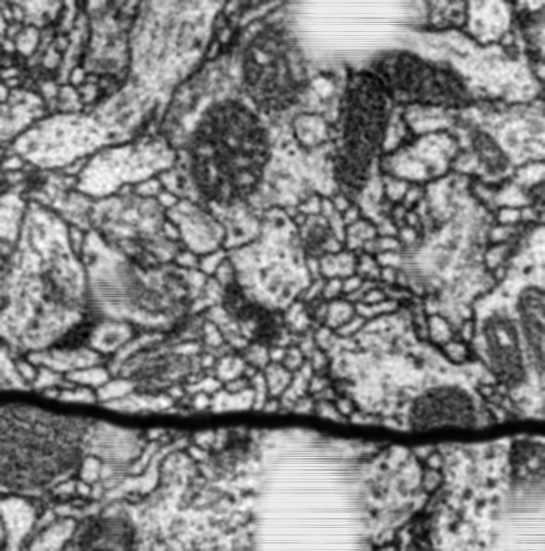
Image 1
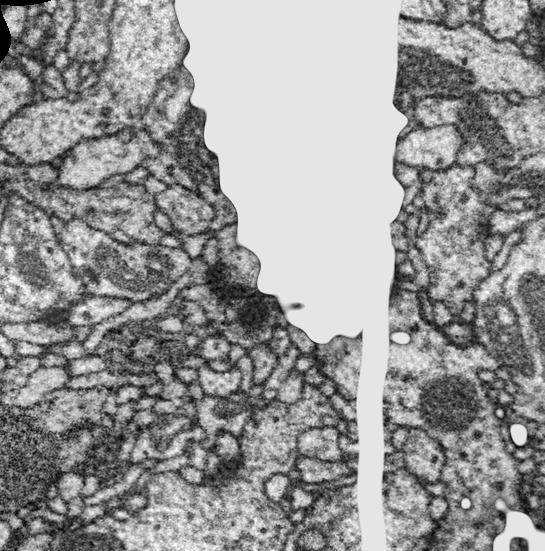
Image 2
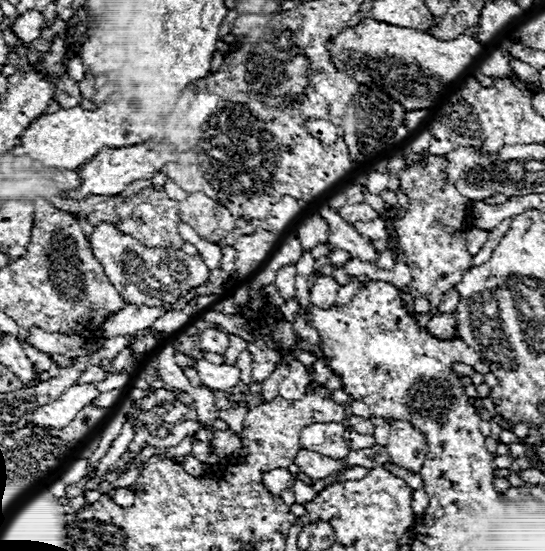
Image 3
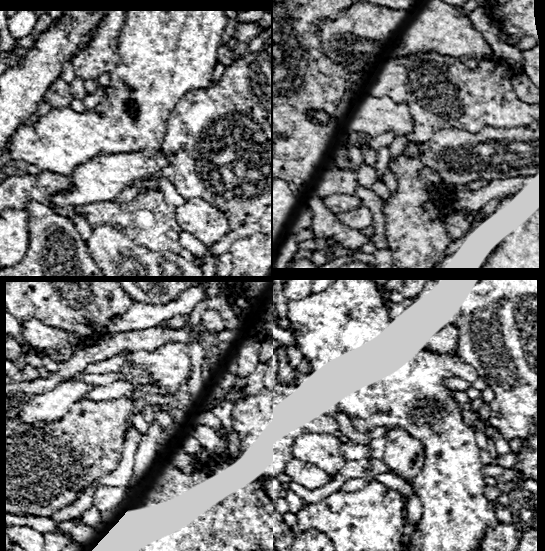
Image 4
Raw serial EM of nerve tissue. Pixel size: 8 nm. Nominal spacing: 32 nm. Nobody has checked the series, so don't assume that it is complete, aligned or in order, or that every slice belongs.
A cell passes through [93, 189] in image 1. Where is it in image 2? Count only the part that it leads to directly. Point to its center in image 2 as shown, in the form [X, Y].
[91, 162]

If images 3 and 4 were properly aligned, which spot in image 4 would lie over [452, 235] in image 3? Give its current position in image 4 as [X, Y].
[436, 219]

